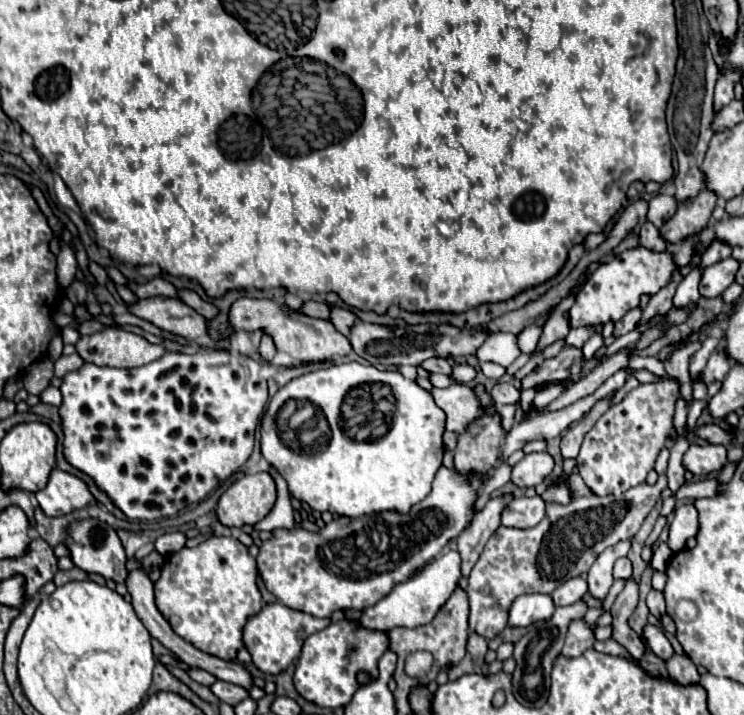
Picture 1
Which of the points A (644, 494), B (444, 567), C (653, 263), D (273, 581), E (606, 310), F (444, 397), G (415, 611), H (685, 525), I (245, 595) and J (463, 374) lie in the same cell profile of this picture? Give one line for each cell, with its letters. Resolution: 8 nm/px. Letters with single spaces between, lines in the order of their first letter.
A
B G
C E
D
F
H
I
J

